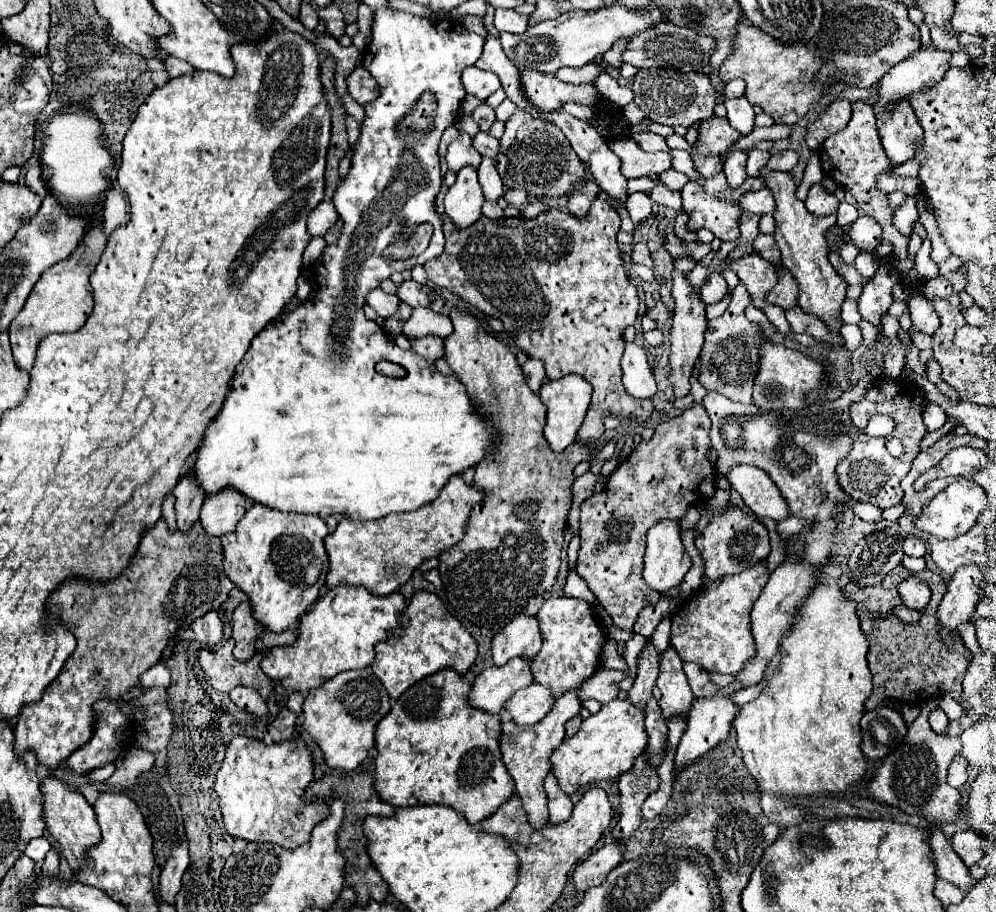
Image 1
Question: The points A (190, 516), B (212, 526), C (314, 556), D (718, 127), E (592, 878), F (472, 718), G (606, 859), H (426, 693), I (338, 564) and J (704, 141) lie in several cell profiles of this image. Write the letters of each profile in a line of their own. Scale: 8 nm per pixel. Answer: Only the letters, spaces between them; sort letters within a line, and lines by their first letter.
A
B
C
D J
E G
F H
I

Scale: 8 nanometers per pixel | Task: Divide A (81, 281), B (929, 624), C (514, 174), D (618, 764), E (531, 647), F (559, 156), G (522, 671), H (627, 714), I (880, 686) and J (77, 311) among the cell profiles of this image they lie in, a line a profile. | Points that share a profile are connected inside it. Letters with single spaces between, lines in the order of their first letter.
A J
B I
C F
D H
E
G

